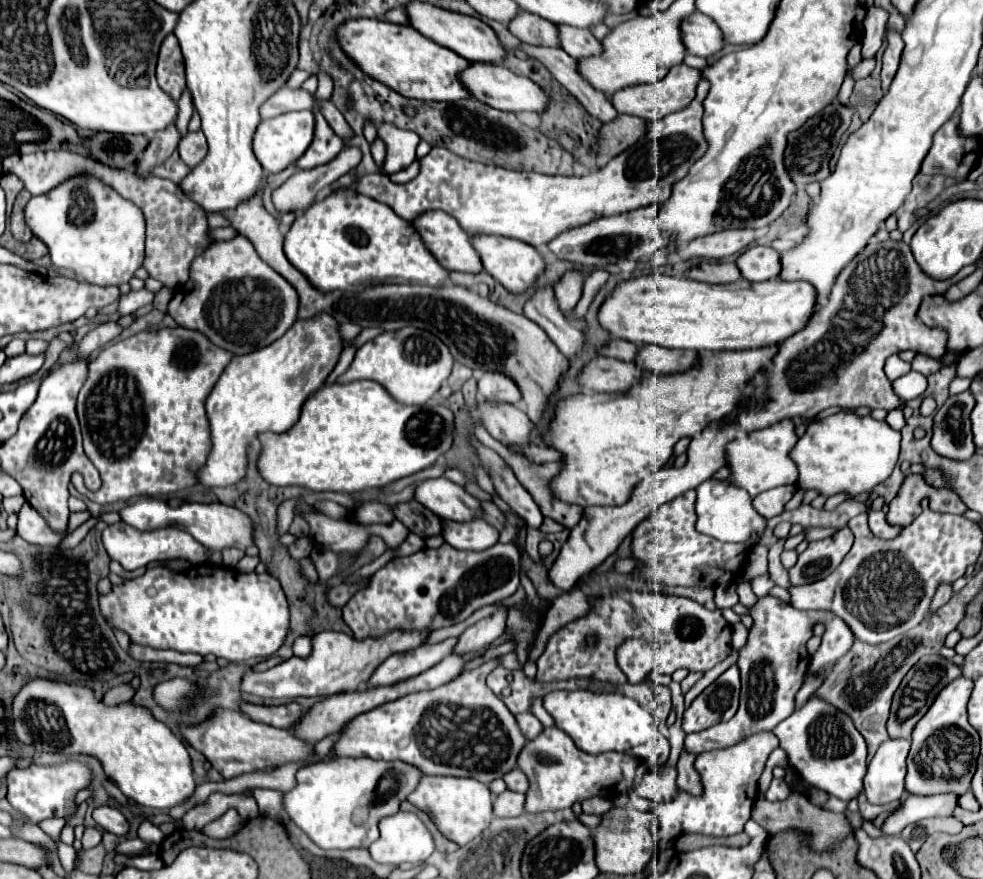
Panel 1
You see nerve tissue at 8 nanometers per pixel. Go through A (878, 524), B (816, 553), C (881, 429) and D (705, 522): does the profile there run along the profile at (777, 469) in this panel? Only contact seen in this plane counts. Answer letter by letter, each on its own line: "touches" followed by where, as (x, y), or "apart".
A: apart
B: apart
C: touches (794, 462)
D: touches (740, 487)

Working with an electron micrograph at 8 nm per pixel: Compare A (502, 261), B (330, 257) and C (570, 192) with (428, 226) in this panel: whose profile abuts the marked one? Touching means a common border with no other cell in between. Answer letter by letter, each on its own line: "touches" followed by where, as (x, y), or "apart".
A: touches (476, 252)
B: touches (427, 248)
C: touches (448, 215)

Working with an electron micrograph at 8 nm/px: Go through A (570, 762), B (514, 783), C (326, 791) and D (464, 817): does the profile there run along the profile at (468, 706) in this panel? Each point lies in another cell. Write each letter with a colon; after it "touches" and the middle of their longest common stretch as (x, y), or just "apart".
A: touches (519, 753)
B: touches (509, 771)
C: touches (382, 760)
D: touches (457, 776)

